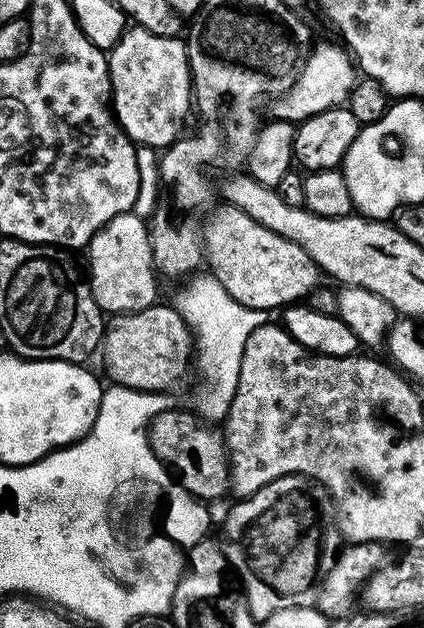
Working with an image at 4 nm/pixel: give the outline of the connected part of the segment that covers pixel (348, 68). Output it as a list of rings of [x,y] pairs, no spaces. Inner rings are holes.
[[[320,40],[314,43],[304,70],[287,91],[285,100],[278,103],[278,117],[282,121],[298,124],[315,114],[342,107],[350,99],[357,81],[357,66],[352,55],[342,45],[339,46]]]

